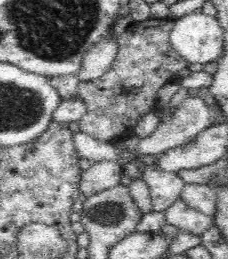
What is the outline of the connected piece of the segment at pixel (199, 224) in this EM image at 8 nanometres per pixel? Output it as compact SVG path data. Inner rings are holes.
M181 196L175 199L165 210L168 224L179 228L179 232L187 232L201 236L211 226L212 218L194 208L187 206Z

